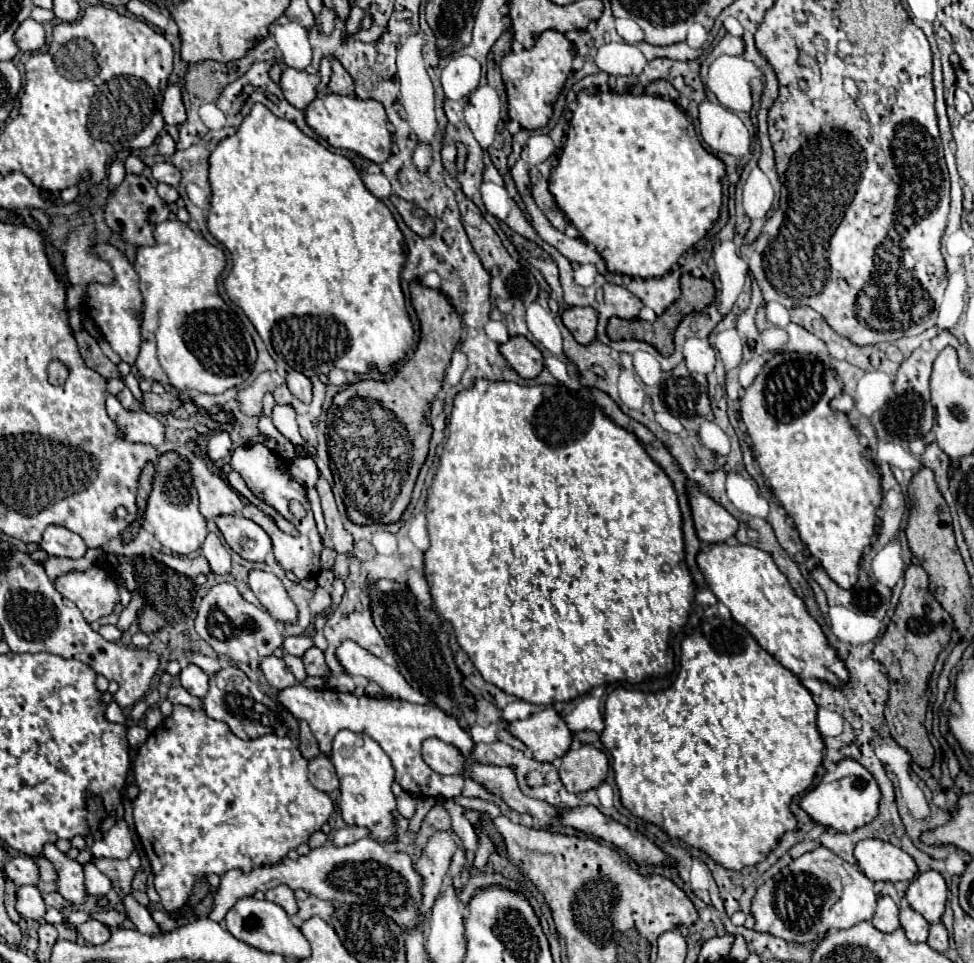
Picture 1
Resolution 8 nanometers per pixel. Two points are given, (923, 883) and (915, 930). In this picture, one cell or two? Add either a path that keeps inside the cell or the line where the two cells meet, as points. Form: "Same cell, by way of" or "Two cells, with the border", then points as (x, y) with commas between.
Two cells, with the border (903, 899), (906, 899), (908, 904), (916, 912), (924, 916), (931, 925)

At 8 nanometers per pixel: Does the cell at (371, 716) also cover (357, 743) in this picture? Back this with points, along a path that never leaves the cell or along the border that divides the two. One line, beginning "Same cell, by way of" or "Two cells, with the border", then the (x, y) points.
Two cells, with the border (330, 754), (334, 738), (340, 730), (346, 729), (370, 736), (372, 740), (380, 744), (382, 750), (390, 757), (395, 770), (395, 781)

